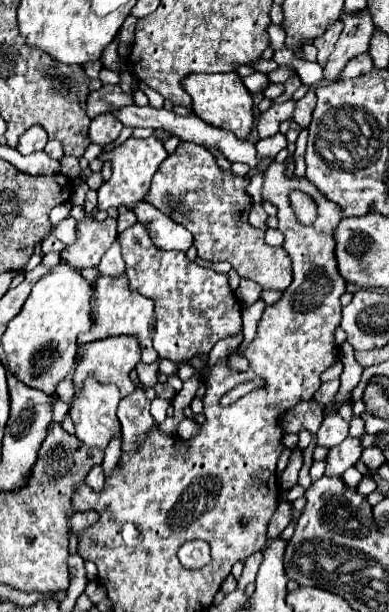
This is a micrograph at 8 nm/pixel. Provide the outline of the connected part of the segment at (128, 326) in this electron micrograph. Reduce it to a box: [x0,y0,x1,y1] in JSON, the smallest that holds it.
[79,275,159,363]

